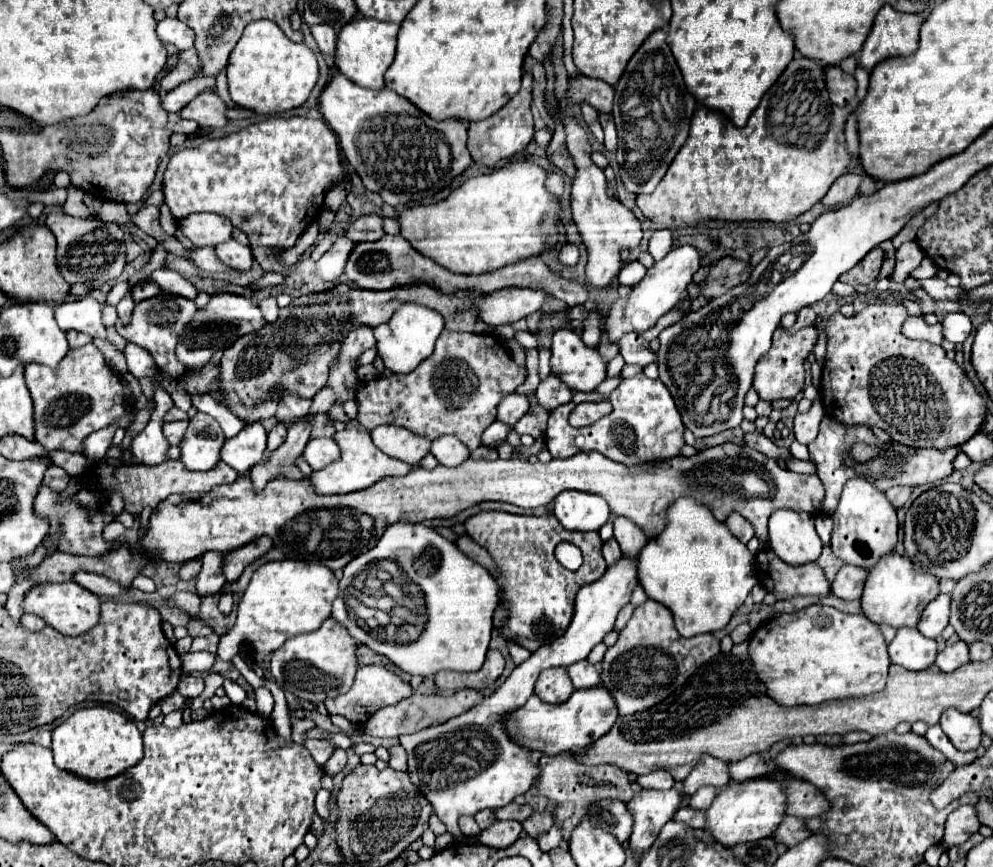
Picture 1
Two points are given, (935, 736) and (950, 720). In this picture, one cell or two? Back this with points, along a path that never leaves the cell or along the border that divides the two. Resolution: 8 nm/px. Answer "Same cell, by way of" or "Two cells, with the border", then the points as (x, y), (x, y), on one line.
Two cells, with the border (940, 724), (941, 729), (949, 738), (949, 741), (951, 741), (951, 743), (955, 746), (955, 749), (958, 749), (960, 752), (976, 751)

